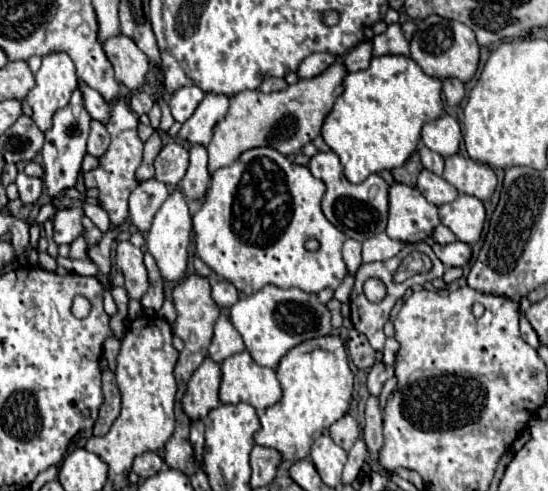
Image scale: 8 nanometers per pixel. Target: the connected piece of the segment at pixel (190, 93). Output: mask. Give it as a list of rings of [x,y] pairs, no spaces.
[[[185,86],[185,88],[179,88],[177,92],[173,92],[169,98],[173,118],[181,124],[185,120],[189,120],[189,116],[195,112],[195,108],[203,100],[203,96],[205,96],[205,92],[197,86]]]

